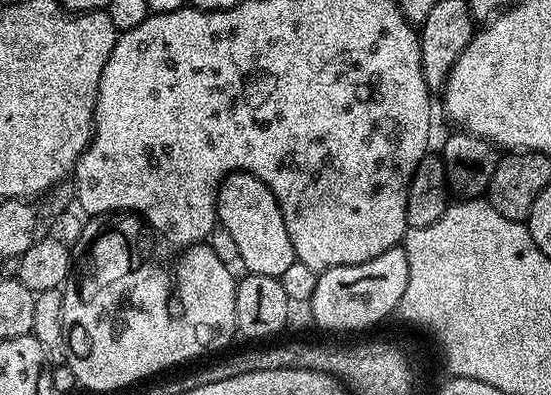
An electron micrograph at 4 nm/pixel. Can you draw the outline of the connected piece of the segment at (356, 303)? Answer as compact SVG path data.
M395 247L364 263L321 270L308 309L320 328L331 329L334 333L354 333L357 329L370 329L373 325L380 324L389 313L393 314L402 302L404 287L408 287L408 255L405 248Z

